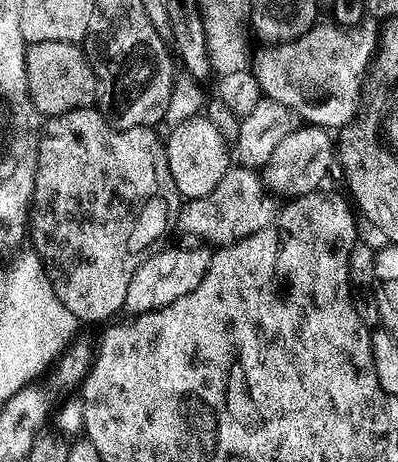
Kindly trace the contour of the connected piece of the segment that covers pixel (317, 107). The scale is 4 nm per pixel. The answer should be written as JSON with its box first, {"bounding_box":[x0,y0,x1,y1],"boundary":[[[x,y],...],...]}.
{"bounding_box":[252,17,379,129],"boundary":[[[370,17],[364,18],[359,26],[342,26],[333,21],[327,23],[319,21],[312,29],[308,29],[308,33],[292,41],[263,46],[261,48],[263,51],[253,56],[252,70],[256,81],[260,81],[260,89],[265,98],[280,101],[280,105],[288,105],[288,109],[292,109],[295,116],[307,124],[327,129],[341,129],[357,114],[364,76],[375,54],[379,36],[379,28],[375,20]]]}

